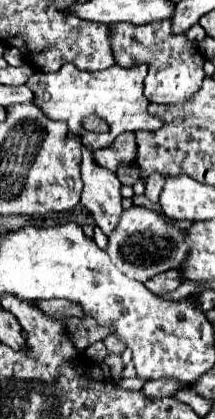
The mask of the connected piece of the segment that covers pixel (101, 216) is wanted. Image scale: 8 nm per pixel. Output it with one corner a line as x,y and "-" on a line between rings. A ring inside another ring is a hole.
82,145
82,157
84,157
84,189
80,203
94,215
96,225
110,235
118,223
118,217
122,213
122,195
120,195
120,181
116,179
116,173
110,169
104,169
96,165
92,151

